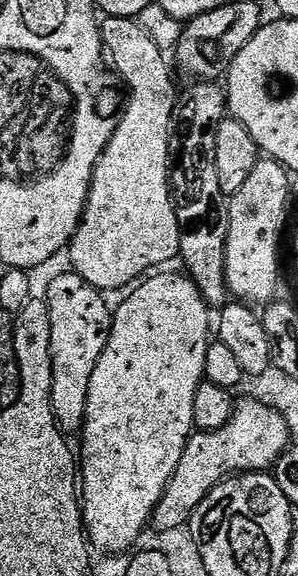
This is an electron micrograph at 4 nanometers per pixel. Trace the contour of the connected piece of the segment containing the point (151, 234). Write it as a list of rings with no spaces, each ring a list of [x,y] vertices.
[[[107,16],[101,24],[104,49],[109,53],[110,63],[111,60],[115,63],[114,71],[118,79],[131,87],[131,100],[129,96],[113,138],[97,162],[83,219],[75,229],[69,245],[70,267],[82,280],[104,294],[112,294],[118,288],[126,289],[152,270],[162,269],[159,268],[162,264],[167,264],[174,256],[176,259],[180,255],[183,246],[183,232],[179,228],[179,216],[175,213],[177,205],[171,187],[171,133],[177,107],[175,84],[171,81],[171,68],[167,65],[158,42],[139,23],[138,19],[129,16]]]

